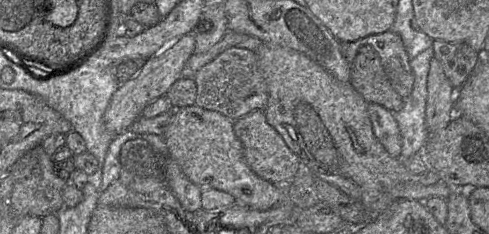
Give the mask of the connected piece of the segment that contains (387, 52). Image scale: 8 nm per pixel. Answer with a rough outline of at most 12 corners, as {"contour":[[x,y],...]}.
{"contour":[[389,30],[341,42],[350,63],[376,50],[391,86],[405,100],[414,75],[402,38]]}

